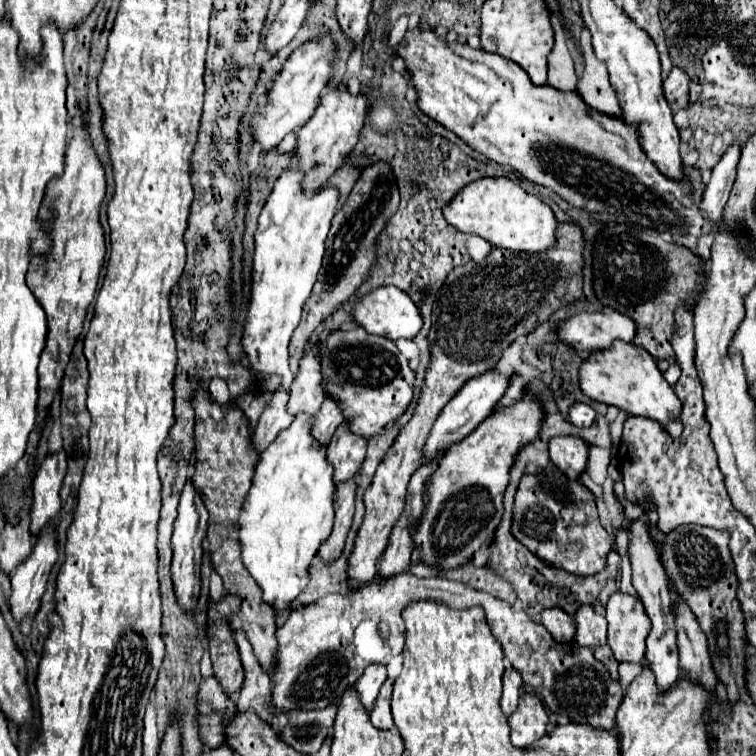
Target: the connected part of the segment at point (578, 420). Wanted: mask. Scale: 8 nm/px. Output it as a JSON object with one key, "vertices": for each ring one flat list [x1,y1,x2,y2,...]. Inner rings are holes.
{"vertices":[[574,404,570,406,570,412,568,412,568,420,580,428,588,428,596,418,596,412,588,406,588,404]]}

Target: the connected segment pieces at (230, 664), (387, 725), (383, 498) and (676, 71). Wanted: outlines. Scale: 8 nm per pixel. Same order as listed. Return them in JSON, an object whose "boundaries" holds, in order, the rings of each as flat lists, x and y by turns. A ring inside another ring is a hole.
{"boundaries":[[[226,594,220,602,208,604,208,652,214,668,214,678,220,682,226,694,238,692,244,682,244,668,238,656,238,648,224,616,236,612,240,600]],[[386,680,382,690,380,690,380,696,376,700,376,706,370,714,372,724,378,726,380,730,392,730,394,728,394,720,390,714,390,698,392,698,392,680]],[[574,222,558,224,556,236,558,244,552,250,544,250,538,254,492,248,482,262,468,262,454,268,444,280,444,284,438,288,432,308,432,328,428,336,430,364,424,376,420,398,414,406,414,416,408,424,400,428,400,434,382,458,374,480,364,494,366,516,356,534,354,550,348,560,348,586,352,590,370,584,376,574,380,574,380,580,386,580,388,576,408,572,412,556,410,530,418,526,424,514,424,484,438,466,438,462,430,462,420,468,422,448,440,410,452,400,452,396,464,386,464,382,468,382,472,376,480,376,480,372,486,372,496,360,500,360,502,352,516,338,530,334,536,326,548,320,552,312,580,298,580,268,584,248,582,230],[380,556,382,562,376,568]],[[672,68,668,78,664,80,664,96,670,104,672,112,688,106,688,76,680,68]]]}

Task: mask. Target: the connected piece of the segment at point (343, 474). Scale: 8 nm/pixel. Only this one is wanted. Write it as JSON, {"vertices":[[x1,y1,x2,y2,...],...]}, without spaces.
{"vertices":[[340,424,328,444,326,456,334,466,334,484,342,484,348,478,354,478,360,472,360,466,366,458,366,440,348,430,348,424]]}

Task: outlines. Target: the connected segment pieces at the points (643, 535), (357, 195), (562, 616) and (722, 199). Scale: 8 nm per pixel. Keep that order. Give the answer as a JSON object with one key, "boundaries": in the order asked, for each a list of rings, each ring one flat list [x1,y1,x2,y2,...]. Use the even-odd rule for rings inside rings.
{"boundaries":[[[648,514,638,518,632,524,630,532,630,562,632,562,632,582,638,592,638,598,644,604,644,610,652,622,652,630,646,638,646,656,644,664,654,672,658,692,668,692,680,680,678,666,678,646,676,646,676,622,672,612,672,594,668,592,668,576,662,566,662,560,654,548,654,542,648,534]],[[378,162,378,164,362,170,362,176,356,182,350,198,346,200,344,206,340,206,338,214,332,218,332,228,328,232,324,264,320,268,318,282,314,284,312,294,304,304,302,322,294,330,294,336,290,340,290,364,292,364,294,374,298,372,298,360,302,358,306,342,308,342,310,334,314,332,314,328,322,320,332,316,336,312,336,308,342,302,346,302,368,276,372,262,376,260,376,238,382,232,382,228,386,226,386,220,396,212,398,202,400,202,400,196,398,196,396,178,388,164]],[[550,608,542,612,542,624,548,628,548,632,554,636,558,642,568,642,574,638,576,624,570,614,566,614,562,608]],[[732,144,722,156,722,160,714,166,710,182,704,188,704,200,700,202,700,208,704,208,704,216,708,216,708,220,716,220,716,224,722,220,722,210,728,202,734,184,738,158,740,158,740,148]]]}

